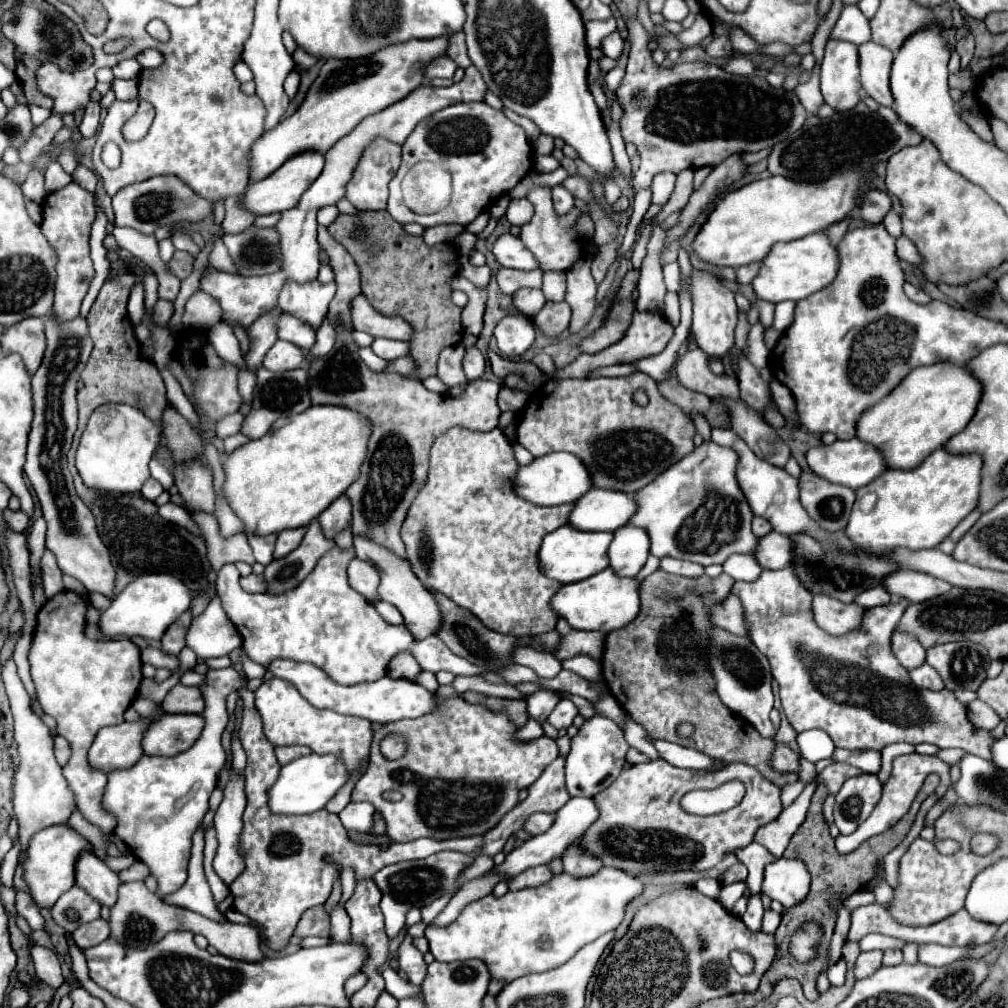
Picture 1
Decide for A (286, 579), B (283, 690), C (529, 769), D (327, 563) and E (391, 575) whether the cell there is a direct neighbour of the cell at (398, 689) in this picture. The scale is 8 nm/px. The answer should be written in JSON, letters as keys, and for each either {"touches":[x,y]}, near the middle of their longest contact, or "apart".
{"A":"apart","B":{"touches":[320,707]},"C":{"touches":[416,717]},"D":{"touches":[325,671]},"E":"apart"}

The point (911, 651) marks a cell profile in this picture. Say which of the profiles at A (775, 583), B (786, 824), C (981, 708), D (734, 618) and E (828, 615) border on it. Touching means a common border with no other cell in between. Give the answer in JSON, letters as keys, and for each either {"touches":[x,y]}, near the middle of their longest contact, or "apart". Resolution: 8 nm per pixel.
{"A":{"touches":[894,655]},"B":"apart","C":"apart","D":"apart","E":"apart"}

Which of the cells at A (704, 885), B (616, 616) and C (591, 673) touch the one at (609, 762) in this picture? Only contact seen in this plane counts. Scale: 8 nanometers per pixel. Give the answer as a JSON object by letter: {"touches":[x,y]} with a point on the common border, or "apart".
{"A":"apart","B":"apart","C":"apart"}

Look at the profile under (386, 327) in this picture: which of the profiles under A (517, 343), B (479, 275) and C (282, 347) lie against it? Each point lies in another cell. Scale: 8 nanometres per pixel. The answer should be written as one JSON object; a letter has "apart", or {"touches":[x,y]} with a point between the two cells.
{"A":"apart","B":"apart","C":"apart"}

